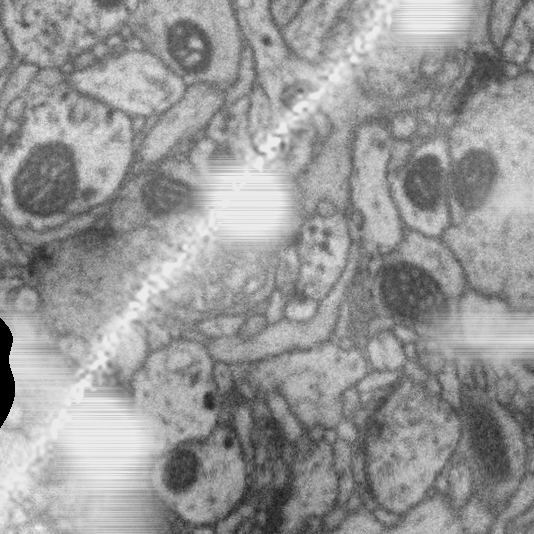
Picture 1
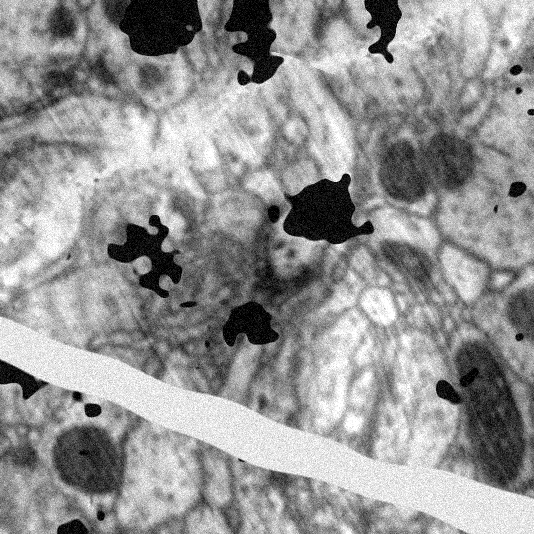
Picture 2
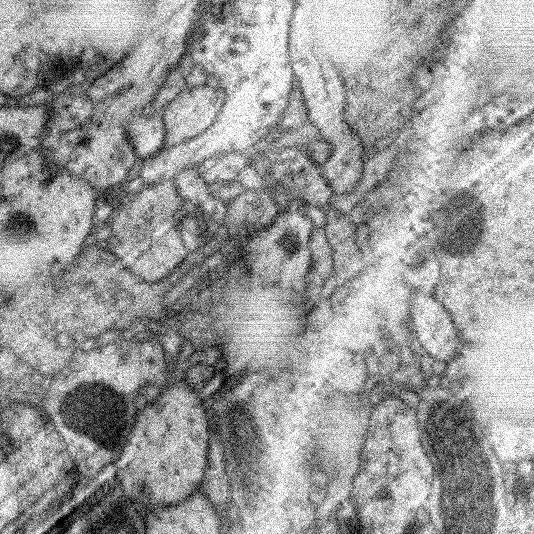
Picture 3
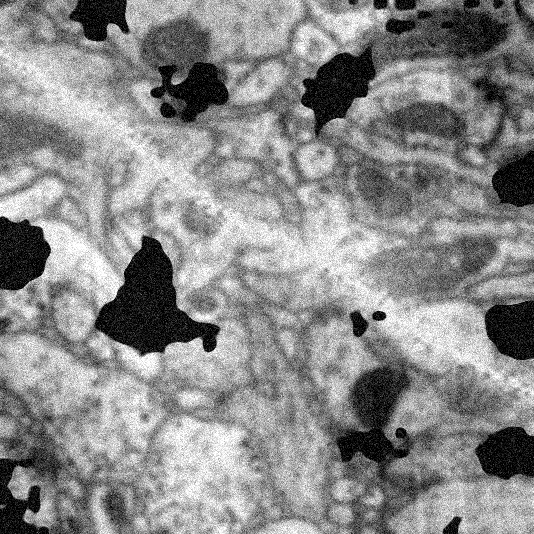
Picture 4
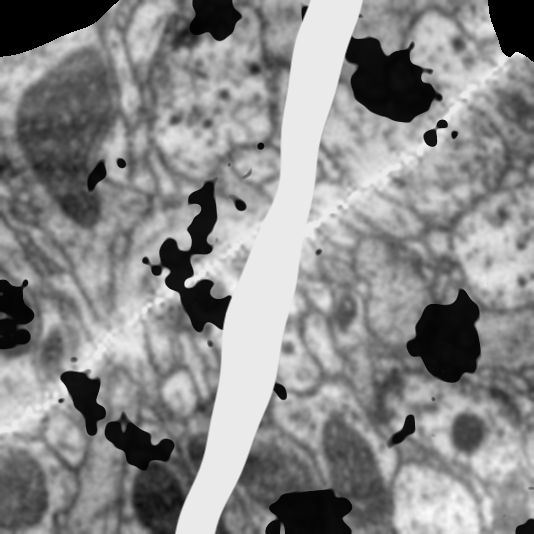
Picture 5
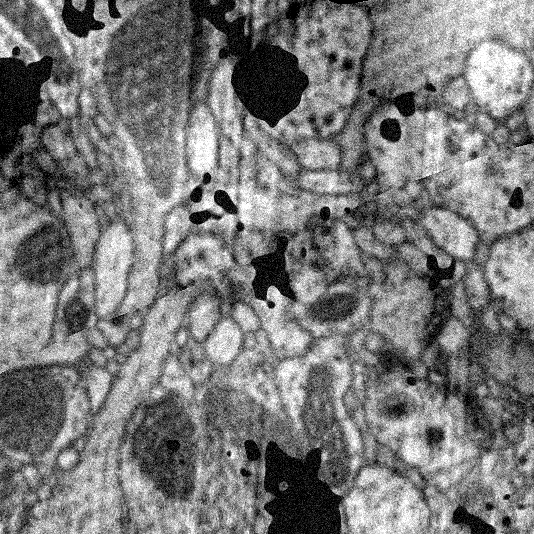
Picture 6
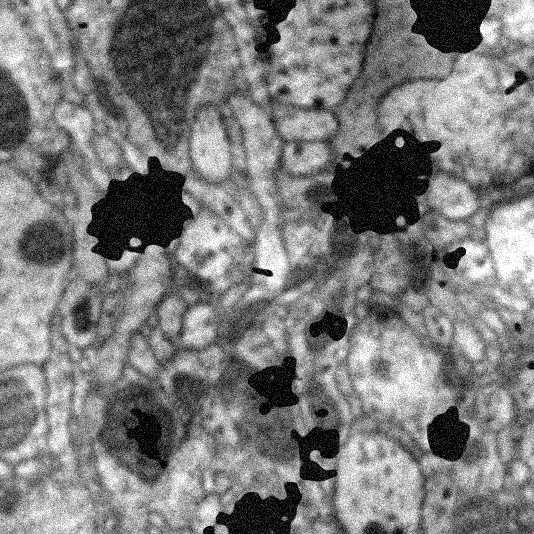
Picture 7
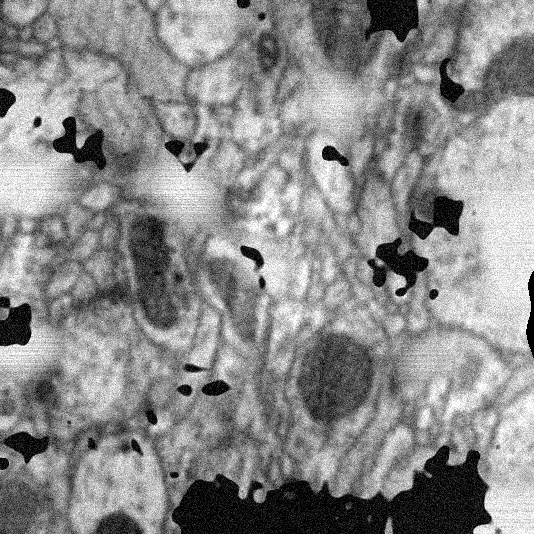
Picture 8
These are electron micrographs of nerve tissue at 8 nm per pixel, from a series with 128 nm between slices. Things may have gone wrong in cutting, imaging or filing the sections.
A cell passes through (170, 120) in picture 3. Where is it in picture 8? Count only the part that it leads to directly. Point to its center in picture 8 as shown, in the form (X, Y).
(220, 83)

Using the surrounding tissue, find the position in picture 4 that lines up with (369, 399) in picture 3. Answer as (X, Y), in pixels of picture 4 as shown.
(351, 136)

